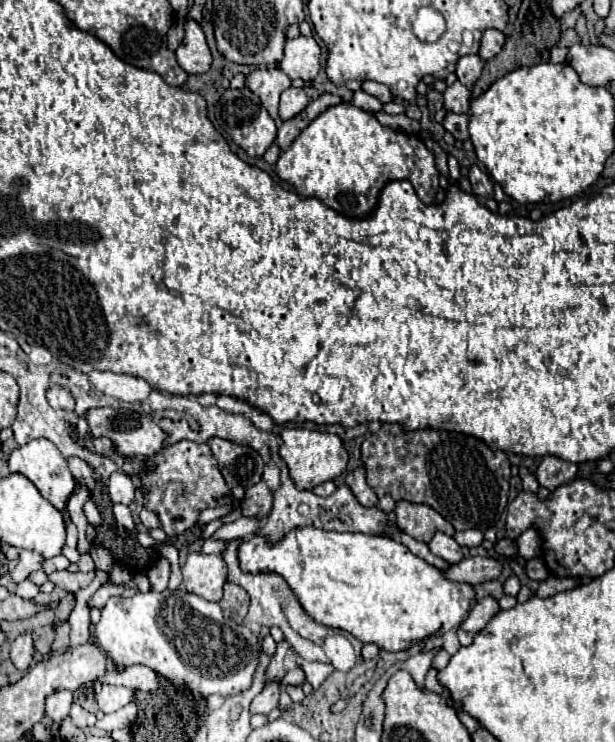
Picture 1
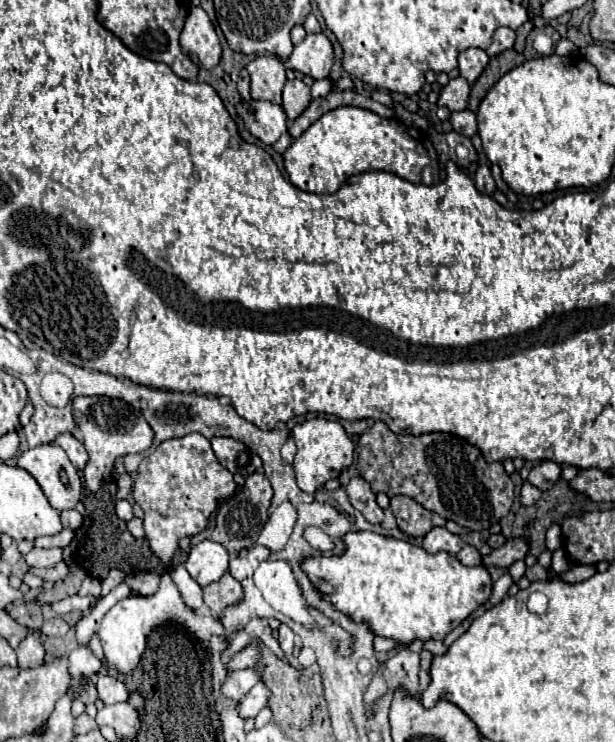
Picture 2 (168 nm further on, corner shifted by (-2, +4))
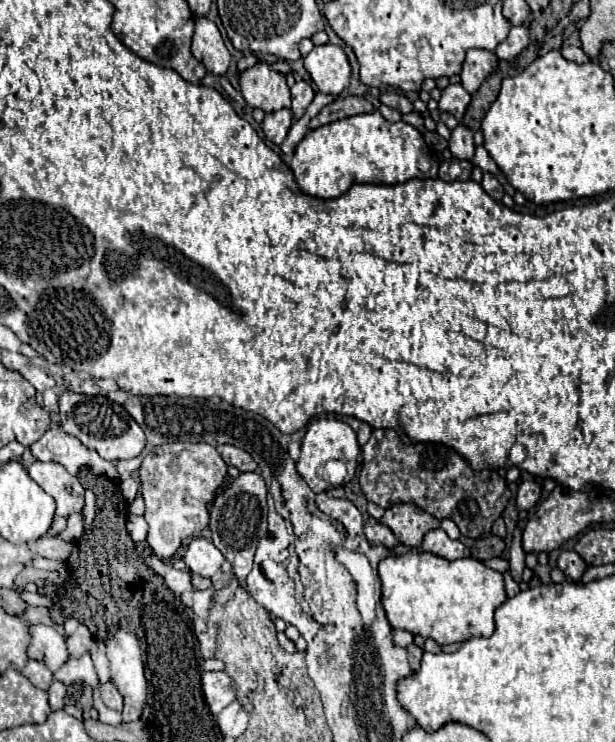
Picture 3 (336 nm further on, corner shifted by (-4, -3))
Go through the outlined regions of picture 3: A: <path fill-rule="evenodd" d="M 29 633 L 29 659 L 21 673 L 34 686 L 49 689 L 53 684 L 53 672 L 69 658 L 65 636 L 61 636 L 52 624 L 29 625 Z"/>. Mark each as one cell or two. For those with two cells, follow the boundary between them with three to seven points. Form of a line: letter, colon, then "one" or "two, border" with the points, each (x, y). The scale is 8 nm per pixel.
A: two, border (29, 659), (33, 658), (41, 661), (52, 673)

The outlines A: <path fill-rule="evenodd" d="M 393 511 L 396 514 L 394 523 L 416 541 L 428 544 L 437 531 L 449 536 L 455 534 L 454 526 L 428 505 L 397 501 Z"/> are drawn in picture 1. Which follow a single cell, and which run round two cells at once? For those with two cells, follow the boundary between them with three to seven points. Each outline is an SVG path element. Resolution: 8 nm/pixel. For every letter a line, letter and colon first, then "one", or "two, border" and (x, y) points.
A: one

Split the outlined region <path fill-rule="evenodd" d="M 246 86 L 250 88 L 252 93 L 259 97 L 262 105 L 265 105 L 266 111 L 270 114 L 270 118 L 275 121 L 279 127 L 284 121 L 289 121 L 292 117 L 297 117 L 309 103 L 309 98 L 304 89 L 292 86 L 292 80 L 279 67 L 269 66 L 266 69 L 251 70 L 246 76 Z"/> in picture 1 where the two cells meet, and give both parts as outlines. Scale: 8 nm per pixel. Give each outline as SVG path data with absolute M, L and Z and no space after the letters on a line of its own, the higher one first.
M269 66L266 69L251 70L246 76L246 86L259 97L265 105L270 118L279 127L283 121L279 116L279 100L281 93L292 86L292 80L279 67Z
M290 86L281 93L279 100L279 116L281 121L289 121L297 117L309 103L309 98L304 89Z

